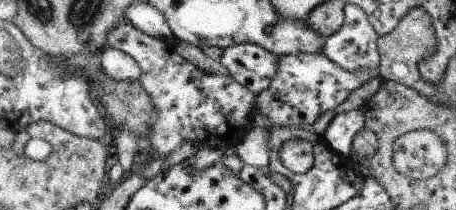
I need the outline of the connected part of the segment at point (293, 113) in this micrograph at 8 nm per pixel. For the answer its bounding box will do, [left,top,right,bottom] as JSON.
[257,53,381,128]

